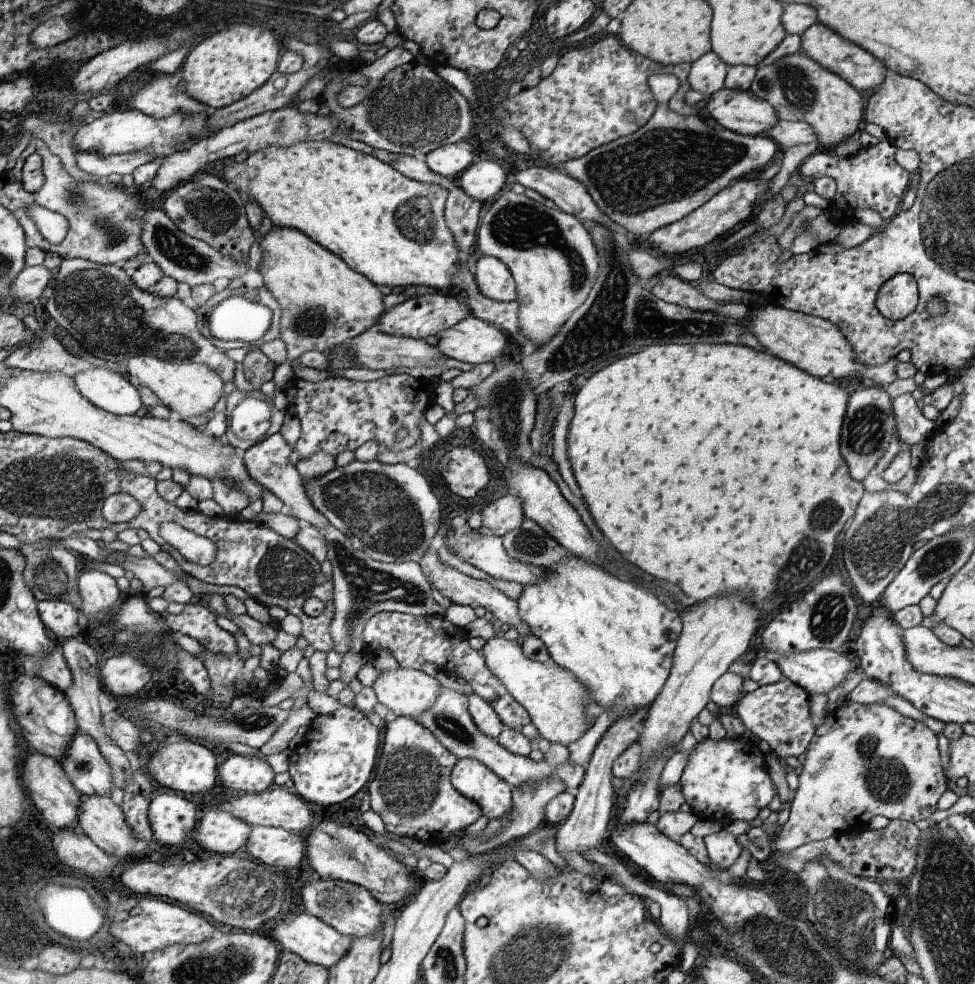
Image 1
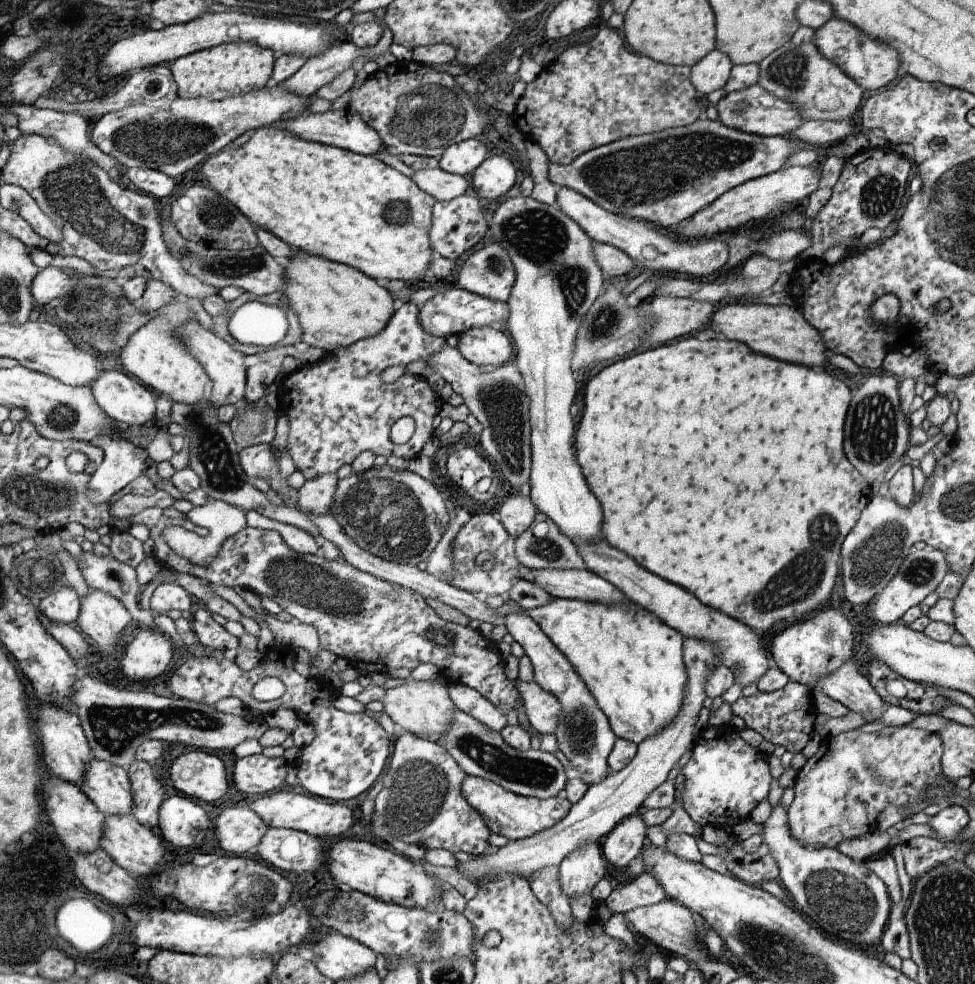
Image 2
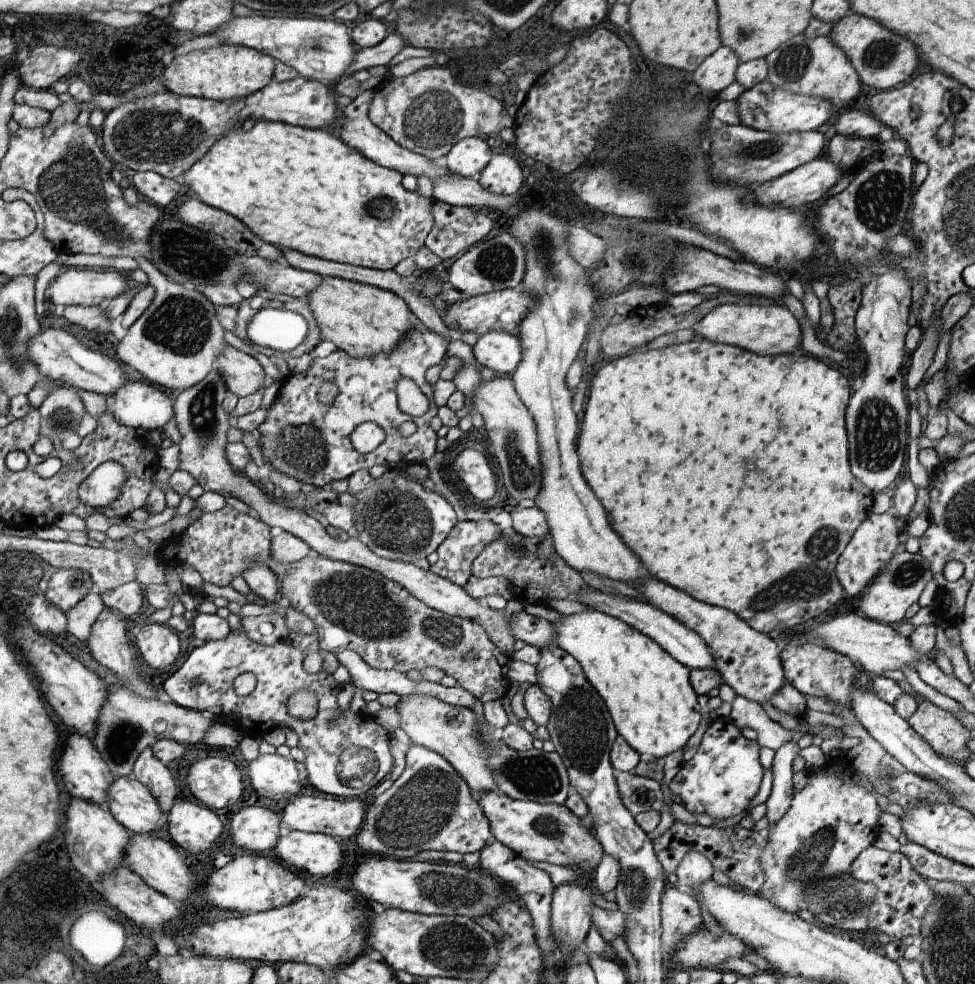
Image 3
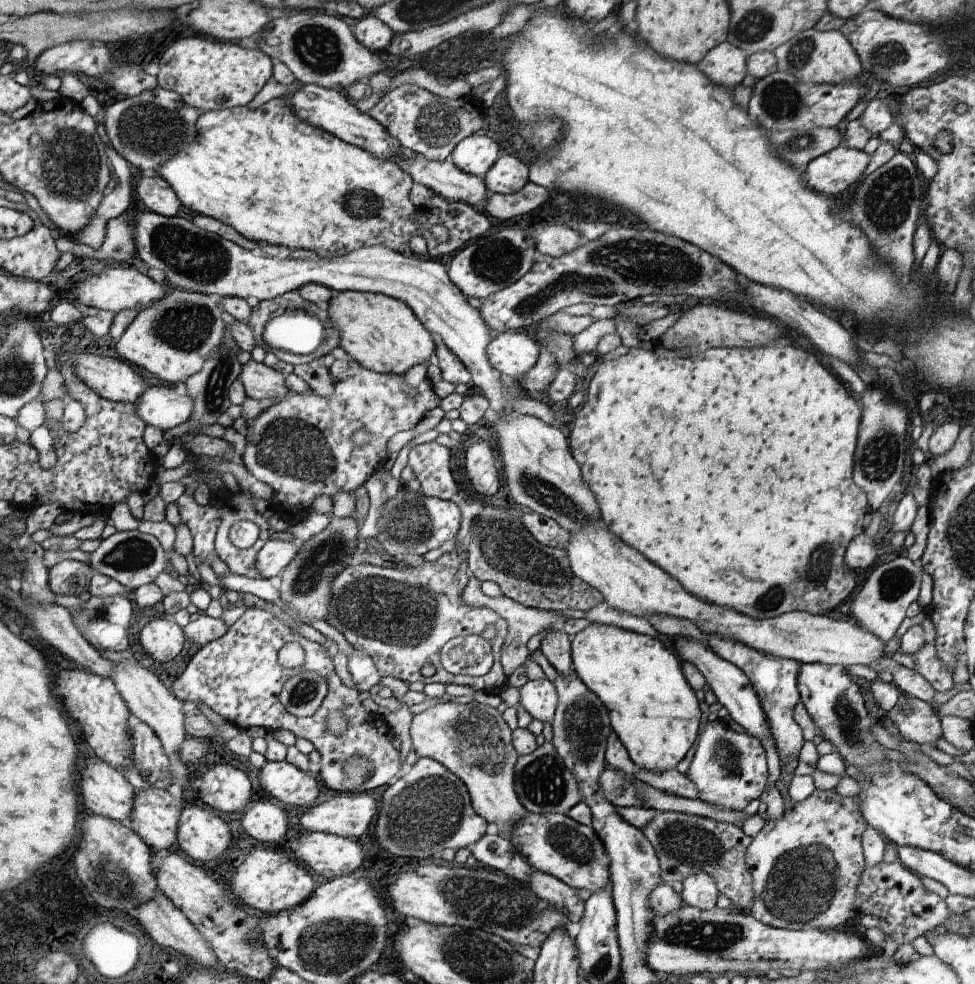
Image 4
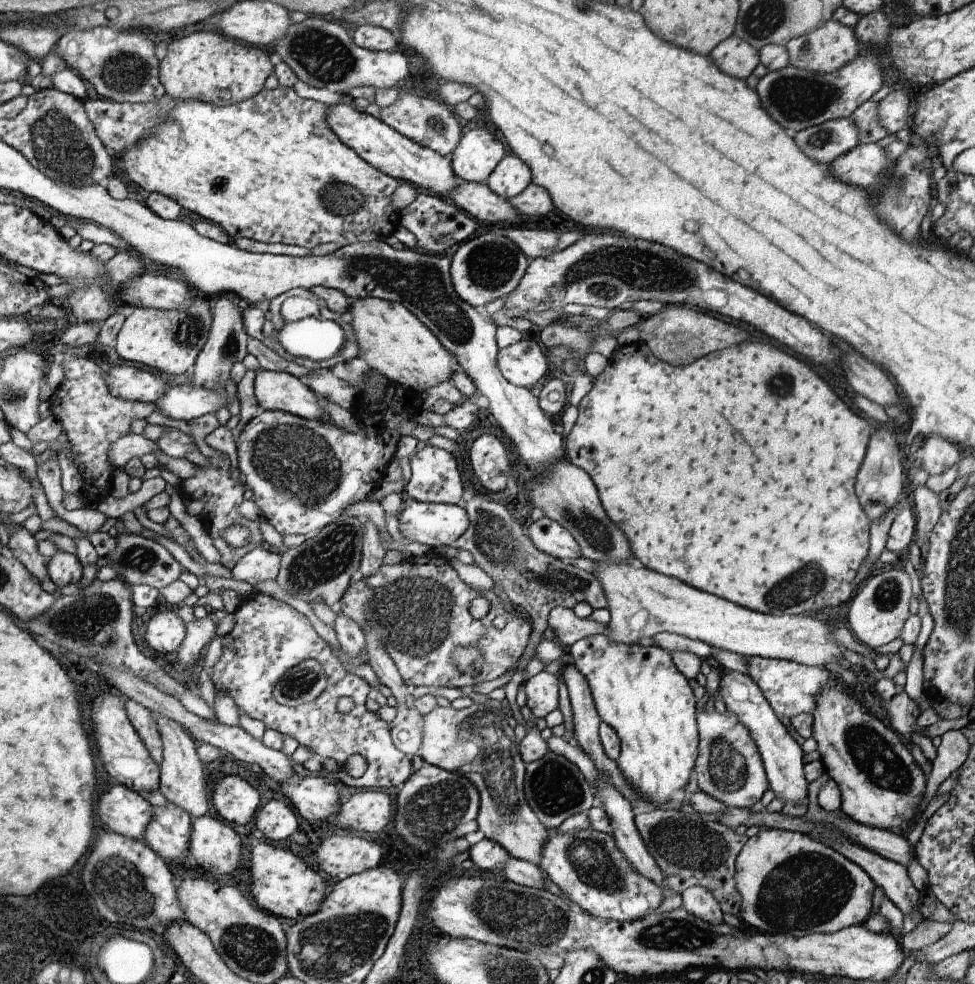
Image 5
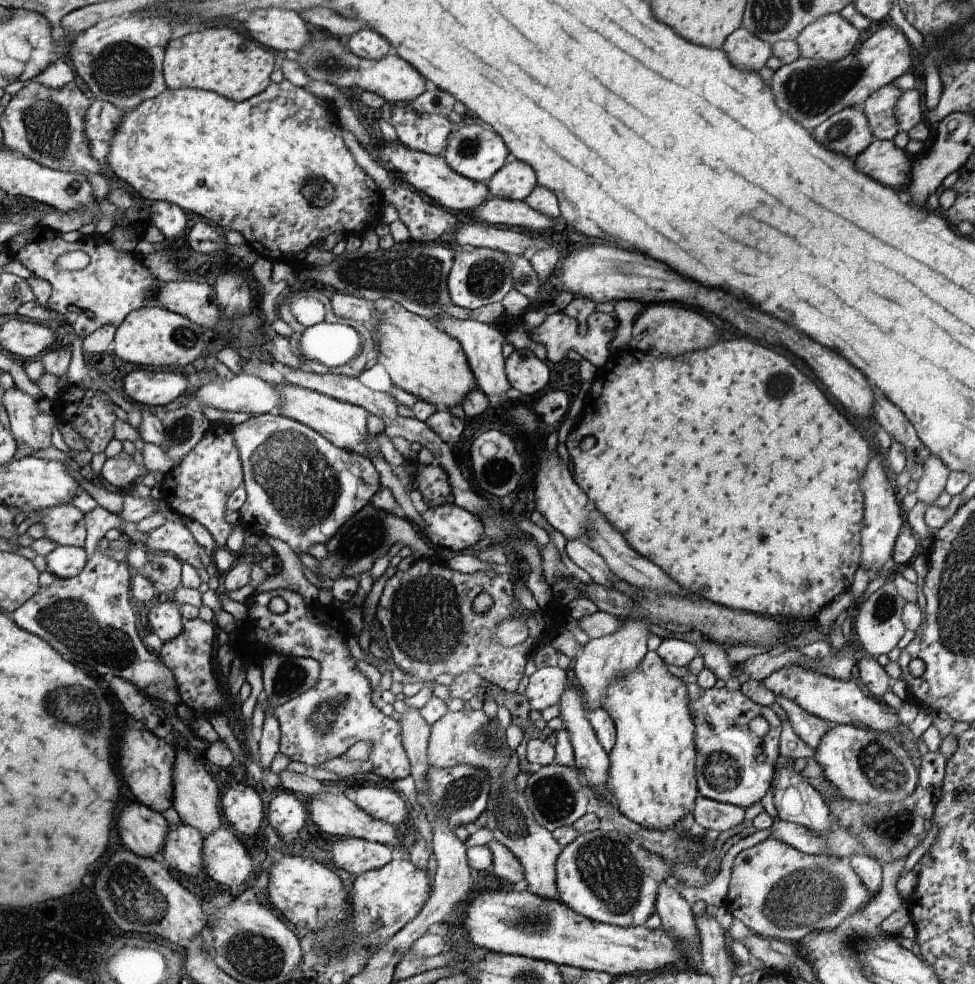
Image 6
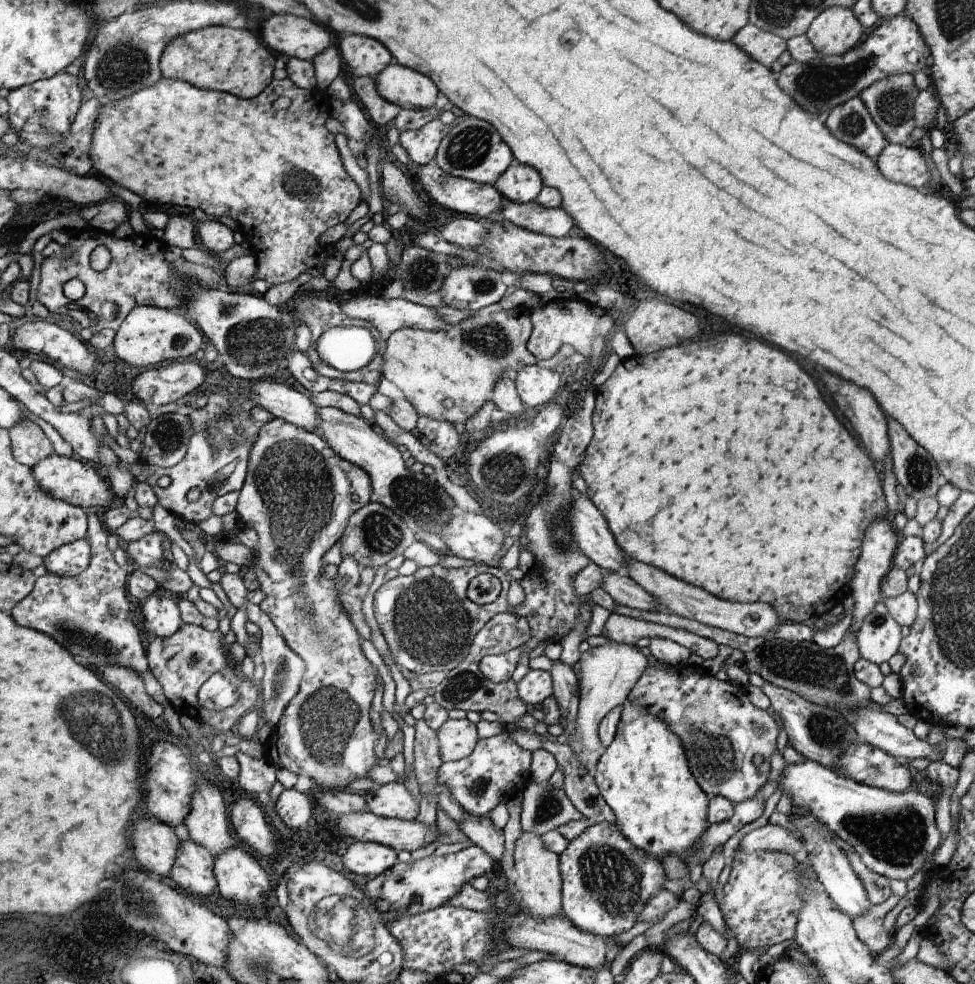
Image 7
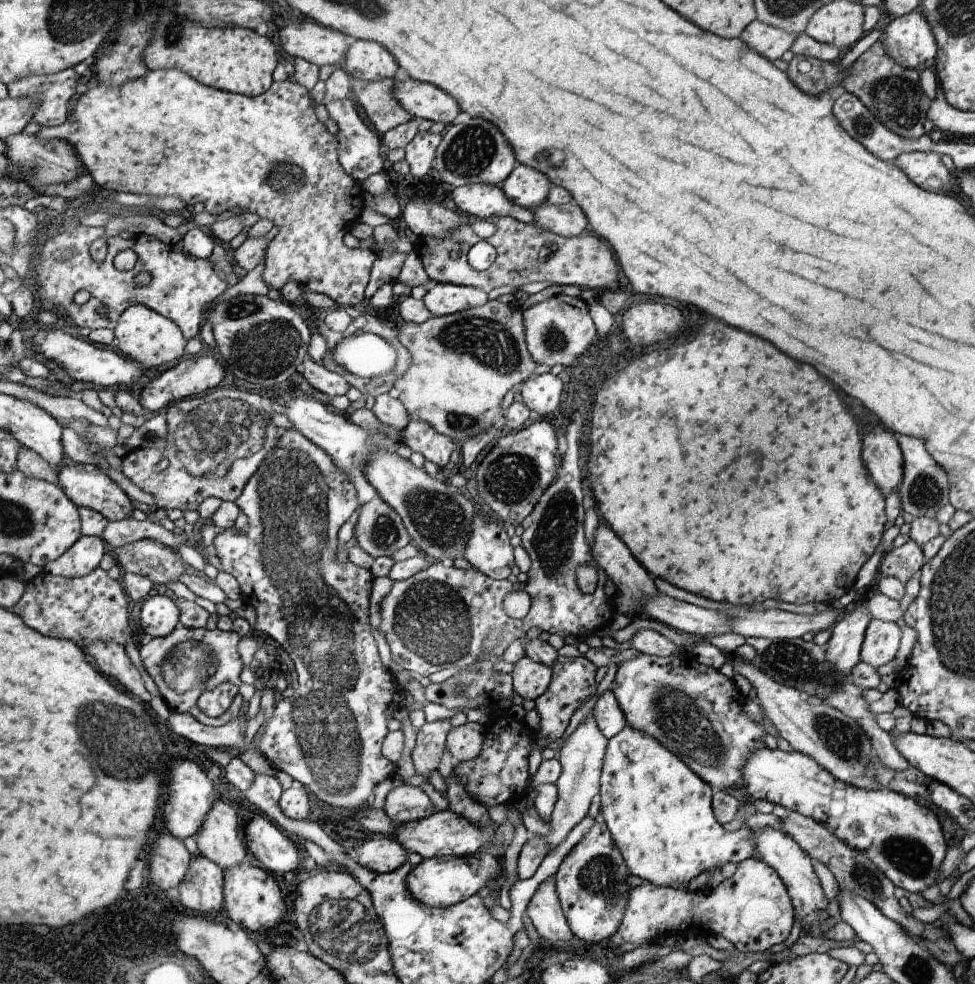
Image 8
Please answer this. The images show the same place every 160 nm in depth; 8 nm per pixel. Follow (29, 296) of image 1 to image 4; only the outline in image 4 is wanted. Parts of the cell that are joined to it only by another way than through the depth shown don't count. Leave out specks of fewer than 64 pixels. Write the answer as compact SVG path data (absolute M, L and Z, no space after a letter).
M115 264L96 275L92 273L83 281L80 281L76 289L76 302L84 306L92 306L100 311L120 312L124 309L136 309L138 311L150 306L155 300L160 300L169 288L167 283L154 282L132 266Z

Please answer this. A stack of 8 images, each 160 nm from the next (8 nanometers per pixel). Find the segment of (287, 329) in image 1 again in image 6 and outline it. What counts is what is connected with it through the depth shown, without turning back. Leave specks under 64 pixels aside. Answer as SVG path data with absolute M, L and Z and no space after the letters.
M387 296L374 301L374 307L379 314L378 324L371 328L377 346L375 359L387 370L393 386L443 408L461 405L476 382L459 340Z

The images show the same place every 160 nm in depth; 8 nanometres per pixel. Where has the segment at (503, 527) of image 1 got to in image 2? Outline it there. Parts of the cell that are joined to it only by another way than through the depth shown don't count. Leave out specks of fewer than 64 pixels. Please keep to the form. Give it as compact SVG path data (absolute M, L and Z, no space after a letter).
M521 494L508 498L496 517L502 522L504 529L510 536L518 537L536 518L537 510L528 496Z

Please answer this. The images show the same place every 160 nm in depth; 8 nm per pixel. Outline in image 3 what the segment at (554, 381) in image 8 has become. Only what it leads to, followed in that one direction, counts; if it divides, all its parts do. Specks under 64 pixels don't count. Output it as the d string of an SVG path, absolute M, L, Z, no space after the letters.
M496 331L480 335L472 351L476 361L498 375L512 374L522 360L522 344L515 333Z

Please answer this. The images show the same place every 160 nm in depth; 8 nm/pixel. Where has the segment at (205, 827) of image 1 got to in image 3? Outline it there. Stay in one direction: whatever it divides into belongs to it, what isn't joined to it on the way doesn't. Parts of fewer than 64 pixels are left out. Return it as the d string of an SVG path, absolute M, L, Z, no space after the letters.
M262 806L242 808L230 820L230 836L249 853L272 850L279 840L280 816Z

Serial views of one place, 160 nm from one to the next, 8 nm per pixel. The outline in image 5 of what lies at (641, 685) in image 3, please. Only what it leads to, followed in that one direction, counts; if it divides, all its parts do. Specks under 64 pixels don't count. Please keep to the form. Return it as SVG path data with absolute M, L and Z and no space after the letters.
M606 634L582 637L567 648L567 656L586 677L593 703L602 721L609 724L619 736L621 753L616 762L623 777L638 791L648 804L666 804L674 794L684 789L690 770L697 762L698 731L696 728L696 698L685 675L677 669L672 654L658 645L617 643Z

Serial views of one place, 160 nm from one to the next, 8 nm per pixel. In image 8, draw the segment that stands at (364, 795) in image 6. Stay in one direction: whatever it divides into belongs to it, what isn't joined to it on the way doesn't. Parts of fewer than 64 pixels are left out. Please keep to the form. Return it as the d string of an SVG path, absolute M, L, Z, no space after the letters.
M403 784L387 794L383 811L392 822L406 824L431 815L432 802L419 787Z

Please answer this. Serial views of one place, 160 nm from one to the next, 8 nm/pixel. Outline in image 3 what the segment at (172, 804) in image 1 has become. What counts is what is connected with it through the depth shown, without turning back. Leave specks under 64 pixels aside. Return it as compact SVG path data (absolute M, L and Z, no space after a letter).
M177 800L167 812L170 842L183 853L204 852L218 840L224 826L212 809Z

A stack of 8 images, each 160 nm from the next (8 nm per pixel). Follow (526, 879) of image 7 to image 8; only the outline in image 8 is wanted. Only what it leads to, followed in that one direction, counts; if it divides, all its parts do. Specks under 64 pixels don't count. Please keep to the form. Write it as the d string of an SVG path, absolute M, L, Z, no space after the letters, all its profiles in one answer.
M554 875L538 886L527 905L527 915L544 943L567 941L574 936L558 898Z

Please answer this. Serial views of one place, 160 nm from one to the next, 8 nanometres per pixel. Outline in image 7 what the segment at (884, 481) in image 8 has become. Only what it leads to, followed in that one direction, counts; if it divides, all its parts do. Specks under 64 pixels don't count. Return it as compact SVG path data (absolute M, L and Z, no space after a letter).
M822 370L822 380L824 380L824 386L830 390L830 394L834 396L836 406L840 408L840 412L850 420L850 424L852 424L854 430L858 432L858 436L860 436L862 444L866 446L866 450L868 450L874 458L882 460L882 458L890 452L890 441L886 418L884 418L882 410L880 410L880 406L876 404L876 400L872 398L872 394L870 394L866 388L860 388L860 386L856 386L856 384L852 384L852 382L840 378L840 376L836 376L836 374L830 374L830 372L826 372L826 370Z

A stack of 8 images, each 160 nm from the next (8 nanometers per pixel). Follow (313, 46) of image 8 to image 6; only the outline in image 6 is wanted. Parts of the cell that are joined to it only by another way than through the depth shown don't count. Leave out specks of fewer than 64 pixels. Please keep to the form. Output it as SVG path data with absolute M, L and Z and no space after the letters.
M257 8L251 12L248 20L242 22L242 26L260 45L272 50L282 50L291 56L303 49L309 41L310 33L305 21L295 10Z

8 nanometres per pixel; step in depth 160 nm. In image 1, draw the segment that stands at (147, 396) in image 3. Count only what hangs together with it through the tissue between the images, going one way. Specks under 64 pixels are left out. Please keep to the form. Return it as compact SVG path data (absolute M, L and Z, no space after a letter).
M98 367L79 373L71 371L71 376L80 394L106 412L120 416L134 416L144 405L135 380L108 367Z

